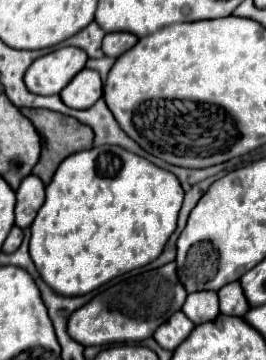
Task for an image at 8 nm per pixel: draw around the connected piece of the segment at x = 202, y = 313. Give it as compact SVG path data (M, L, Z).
M214 291L192 293L192 295L186 297L186 303L184 303L182 311L194 325L202 325L206 321L214 321L214 317L220 315L218 295Z

